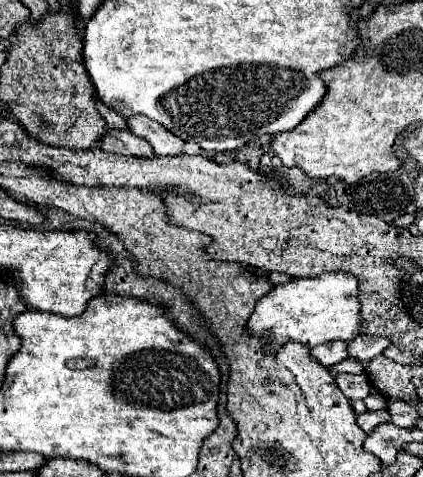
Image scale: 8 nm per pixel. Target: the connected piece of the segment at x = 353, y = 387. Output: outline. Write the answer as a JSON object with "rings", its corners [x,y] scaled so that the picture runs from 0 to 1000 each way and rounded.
{"rings":[[[799,784],[794,805],[809,818],[809,826],[827,839],[861,839],[875,826],[875,801],[865,784]]]}

